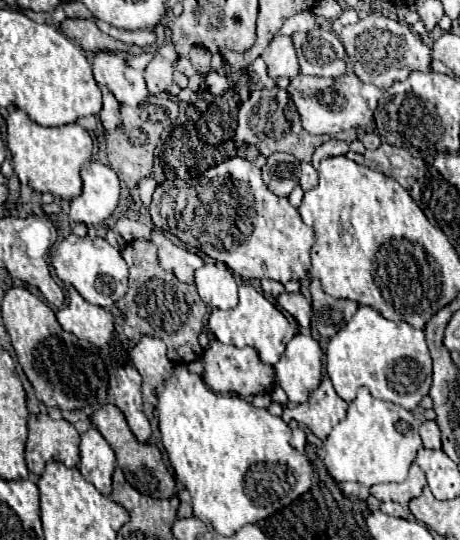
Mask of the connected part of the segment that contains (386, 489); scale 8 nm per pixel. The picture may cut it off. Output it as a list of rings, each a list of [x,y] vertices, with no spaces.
[[[413,464],[405,482],[399,482],[399,484],[375,484],[375,486],[371,486],[371,494],[381,502],[383,500],[393,500],[393,502],[399,502],[399,504],[407,504],[411,498],[421,494],[425,484],[427,484],[425,474],[421,472],[421,468],[417,464]]]

